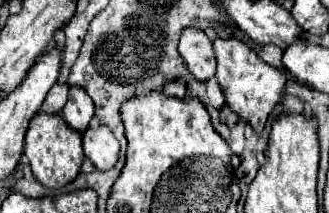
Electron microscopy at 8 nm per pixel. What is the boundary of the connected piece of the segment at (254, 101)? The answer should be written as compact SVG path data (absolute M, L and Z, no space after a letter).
M234 37L214 39L214 51L216 51L216 61L218 61L216 81L226 97L226 105L260 135L266 127L268 115L284 99L286 77L278 69L264 63L246 43Z

